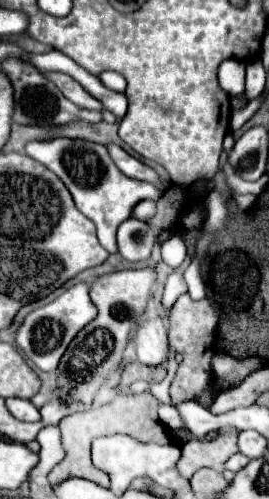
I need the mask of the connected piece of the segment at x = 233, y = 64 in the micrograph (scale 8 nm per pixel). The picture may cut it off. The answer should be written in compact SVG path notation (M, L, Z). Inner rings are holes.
M223 61L219 67L219 85L231 97L241 95L245 91L245 63L243 61Z

